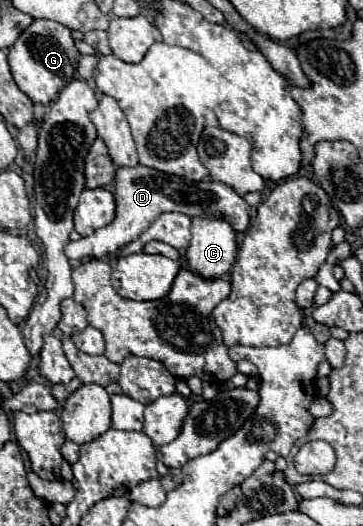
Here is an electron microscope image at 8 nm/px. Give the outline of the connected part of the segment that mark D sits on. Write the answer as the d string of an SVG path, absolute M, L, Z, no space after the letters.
M134 166L134 168L118 168L116 170L116 218L110 226L104 226L96 230L92 236L80 238L78 242L70 242L64 248L64 254L68 260L82 260L86 258L110 258L120 248L136 240L162 212L180 212L190 218L224 218L232 224L234 232L244 232L248 228L248 204L242 196L238 196L230 186L222 182L202 180L202 182L190 182L180 176L170 176L164 172L158 172L154 168L146 166Z

